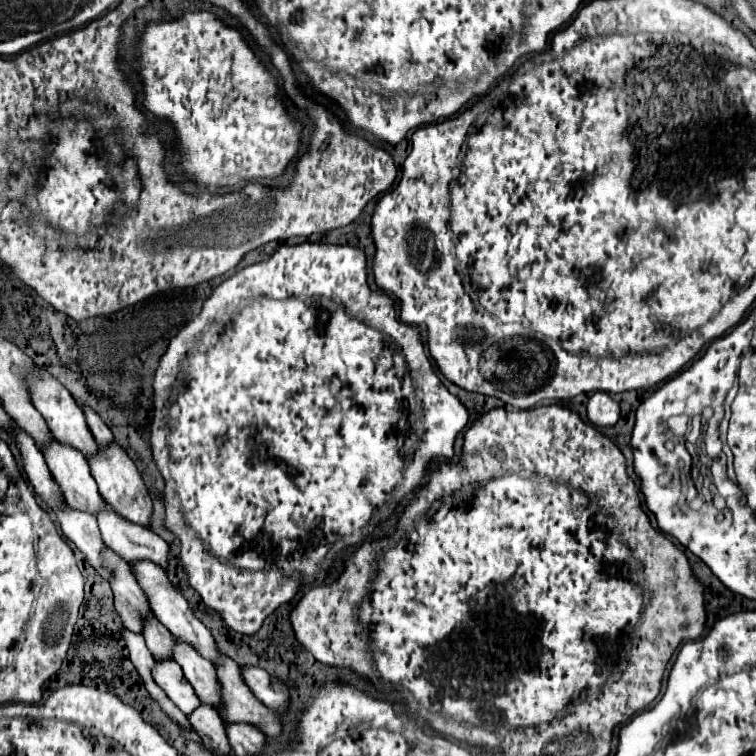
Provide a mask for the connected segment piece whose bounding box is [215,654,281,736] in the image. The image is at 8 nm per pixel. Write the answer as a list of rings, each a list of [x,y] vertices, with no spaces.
[[[219,654],[215,662],[215,672],[219,680],[219,698],[221,698],[221,716],[227,722],[253,722],[269,736],[279,736],[281,726],[275,718],[275,712],[253,700],[251,690],[241,682],[241,670],[237,662],[229,656]]]

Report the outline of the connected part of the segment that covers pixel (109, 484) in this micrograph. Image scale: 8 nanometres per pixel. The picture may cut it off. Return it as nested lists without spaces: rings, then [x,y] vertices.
[[[111,442],[107,446],[97,446],[97,452],[87,458],[91,474],[99,486],[99,494],[103,496],[103,500],[113,506],[113,510],[119,510],[119,514],[123,514],[125,518],[129,518],[131,522],[137,522],[141,526],[149,526],[149,518],[153,512],[153,504],[151,498],[147,494],[147,488],[143,484],[143,478],[139,476],[133,460],[127,456],[127,452],[117,444]]]

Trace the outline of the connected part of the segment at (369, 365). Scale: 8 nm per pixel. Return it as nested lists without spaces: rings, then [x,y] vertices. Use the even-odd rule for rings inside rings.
[[[317,242],[279,246],[267,260],[251,264],[239,270],[235,276],[223,281],[204,301],[202,308],[175,338],[171,338],[167,352],[159,360],[153,381],[153,420],[151,420],[149,440],[151,440],[153,462],[165,480],[163,488],[165,528],[181,542],[179,566],[185,570],[191,588],[201,596],[207,608],[215,610],[223,618],[223,622],[235,632],[253,634],[261,628],[263,620],[269,614],[273,614],[281,604],[289,602],[297,594],[297,590],[303,584],[303,578],[293,578],[295,572],[299,572],[301,576],[309,576],[309,580],[315,580],[317,576],[321,576],[325,568],[323,562],[327,560],[327,568],[323,572],[323,578],[327,578],[329,568],[335,564],[337,556],[343,550],[363,544],[369,536],[373,536],[375,530],[394,520],[397,500],[393,500],[393,492],[399,482],[405,482],[405,466],[409,466],[409,462],[415,460],[413,474],[409,474],[407,482],[409,494],[413,494],[419,490],[425,472],[431,466],[431,462],[435,462],[435,458],[439,462],[451,462],[455,458],[453,442],[455,436],[467,426],[469,412],[461,404],[461,400],[453,396],[437,376],[435,366],[431,364],[425,346],[421,342],[421,330],[417,326],[403,324],[397,318],[395,302],[381,290],[369,286],[367,258],[361,248],[317,244]],[[417,392],[423,392],[423,414],[421,414],[423,426],[413,424],[413,414],[421,410],[421,400],[417,398]],[[275,556],[277,556],[277,570],[283,572],[285,578],[275,578]],[[217,560],[223,564],[221,570],[217,570]],[[243,570],[265,572],[265,578],[255,578],[255,574],[241,574]]]

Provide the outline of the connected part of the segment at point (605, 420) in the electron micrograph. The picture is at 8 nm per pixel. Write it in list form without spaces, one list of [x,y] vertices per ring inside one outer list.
[[[597,392],[589,398],[587,416],[593,426],[613,426],[619,420],[619,404],[609,398],[605,392]]]

